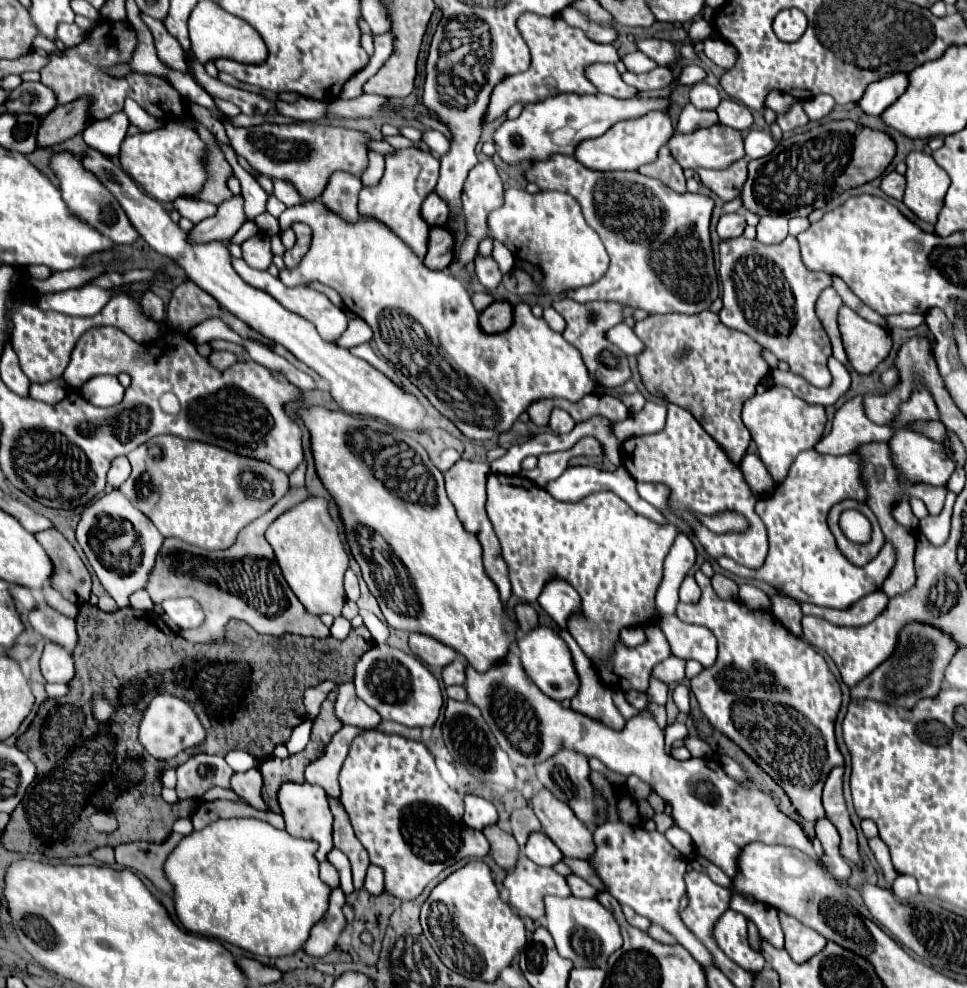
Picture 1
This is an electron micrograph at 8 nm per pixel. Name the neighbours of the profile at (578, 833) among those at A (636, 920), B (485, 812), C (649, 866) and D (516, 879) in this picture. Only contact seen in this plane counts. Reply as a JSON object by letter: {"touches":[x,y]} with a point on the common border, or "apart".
{"A":"apart","B":"apart","C":{"touches":[595,846]},"D":"apart"}

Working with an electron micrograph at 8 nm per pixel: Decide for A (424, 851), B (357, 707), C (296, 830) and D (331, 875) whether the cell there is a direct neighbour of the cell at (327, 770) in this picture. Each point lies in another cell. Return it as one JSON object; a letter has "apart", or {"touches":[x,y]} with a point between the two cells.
{"A":{"touches":[343,764]},"B":{"touches":[356,726]},"C":{"touches":[320,786]},"D":"apart"}

